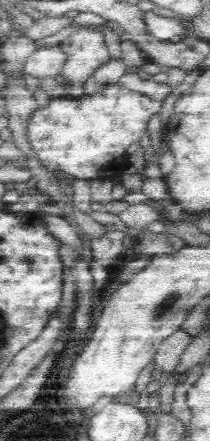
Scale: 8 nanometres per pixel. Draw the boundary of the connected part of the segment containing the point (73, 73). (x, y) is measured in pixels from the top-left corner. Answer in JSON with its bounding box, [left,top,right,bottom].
[55,28,113,87]

